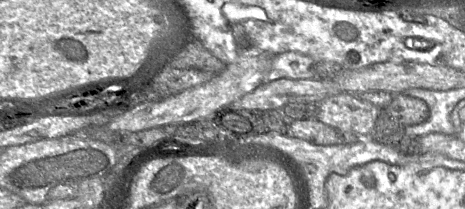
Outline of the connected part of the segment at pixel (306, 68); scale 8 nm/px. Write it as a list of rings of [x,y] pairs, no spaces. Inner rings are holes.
[[[287,51],[277,54],[271,59],[271,69],[265,82],[281,78],[313,79],[315,78],[315,61],[299,52]]]

